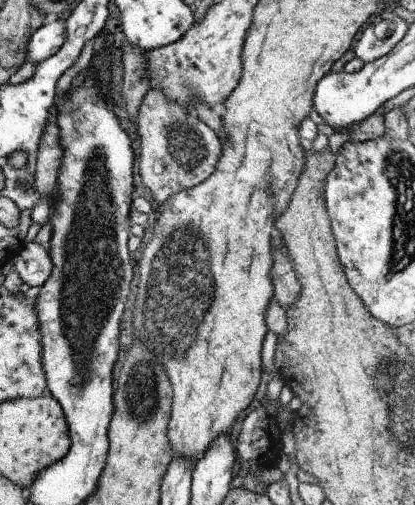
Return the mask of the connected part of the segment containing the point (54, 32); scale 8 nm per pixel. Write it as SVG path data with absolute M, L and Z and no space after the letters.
M66 17L50 19L30 36L26 61L36 62L37 65L62 48L62 44L66 42L64 18Z

